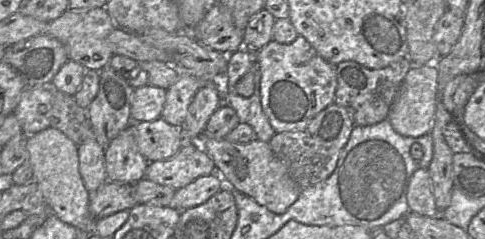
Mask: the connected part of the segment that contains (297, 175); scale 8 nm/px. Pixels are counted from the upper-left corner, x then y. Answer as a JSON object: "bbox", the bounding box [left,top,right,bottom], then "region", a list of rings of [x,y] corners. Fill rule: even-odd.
{"bbox":[269,102,354,188],"region":[[[334,102],[319,112],[305,128],[276,132],[269,144],[274,154],[285,163],[294,181],[306,188],[324,181],[334,172],[354,126],[348,111]]]}

